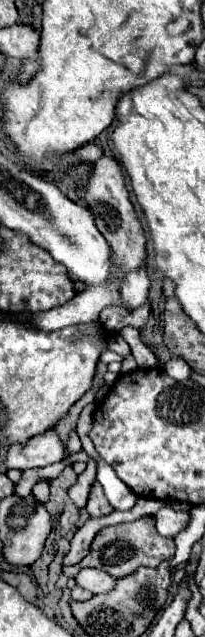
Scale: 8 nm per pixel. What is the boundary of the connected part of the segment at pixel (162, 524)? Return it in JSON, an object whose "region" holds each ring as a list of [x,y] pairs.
{"region":[[[161,507],[155,513],[155,521],[157,521],[157,533],[163,537],[175,537],[189,521],[189,513],[185,511],[175,511],[171,507]]]}

